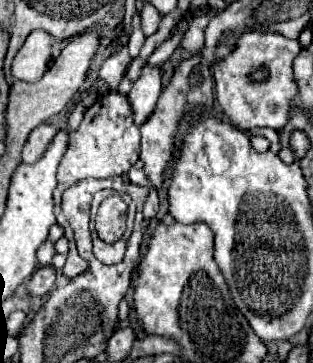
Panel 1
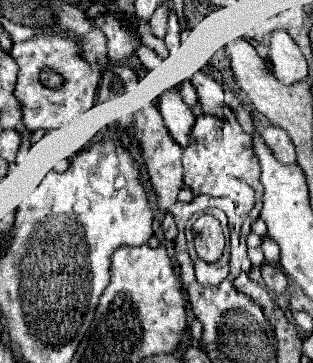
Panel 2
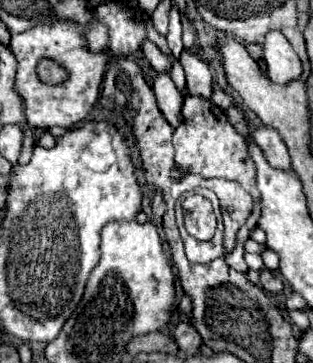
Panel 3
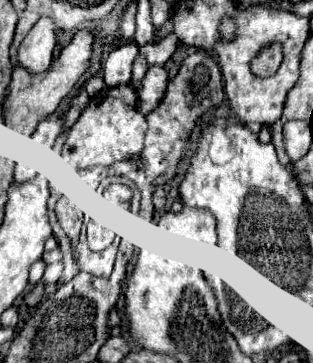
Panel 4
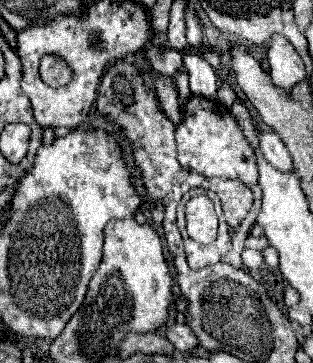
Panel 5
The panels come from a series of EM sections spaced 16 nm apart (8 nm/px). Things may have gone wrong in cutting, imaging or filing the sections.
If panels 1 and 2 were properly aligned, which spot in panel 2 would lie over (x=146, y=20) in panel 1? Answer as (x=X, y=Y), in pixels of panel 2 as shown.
(x=163, y=24)

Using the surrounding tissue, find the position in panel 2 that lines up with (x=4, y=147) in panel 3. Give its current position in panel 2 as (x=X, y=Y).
(x=3, y=149)

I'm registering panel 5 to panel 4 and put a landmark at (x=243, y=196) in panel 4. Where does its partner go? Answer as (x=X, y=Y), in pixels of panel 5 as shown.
(x=72, y=204)

